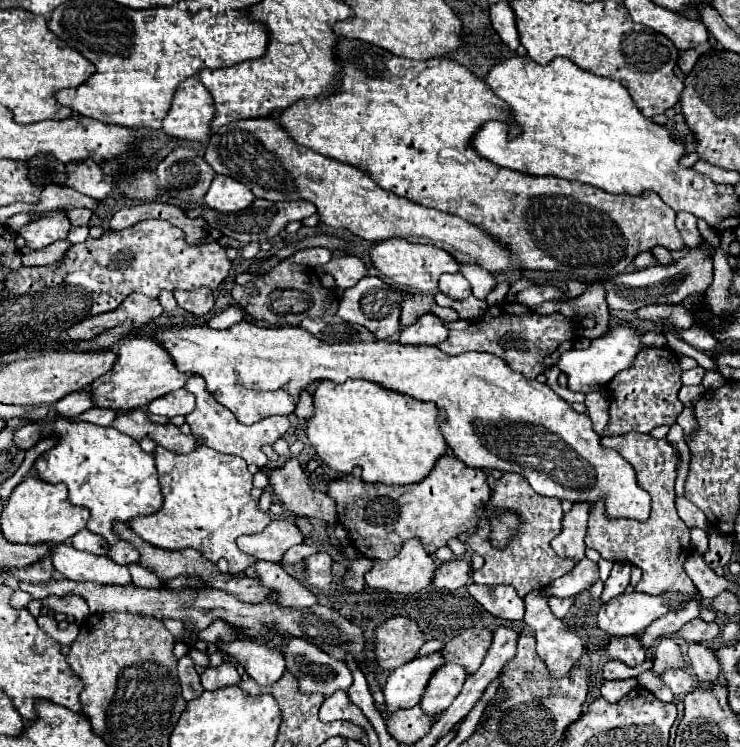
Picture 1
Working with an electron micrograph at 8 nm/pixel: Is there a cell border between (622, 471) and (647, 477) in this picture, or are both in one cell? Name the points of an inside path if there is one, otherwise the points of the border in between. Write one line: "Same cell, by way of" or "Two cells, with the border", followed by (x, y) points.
Two cells, with the border (649, 517), (651, 512), (651, 496), (637, 485), (634, 467), (615, 450), (604, 448), (600, 444), (600, 439)

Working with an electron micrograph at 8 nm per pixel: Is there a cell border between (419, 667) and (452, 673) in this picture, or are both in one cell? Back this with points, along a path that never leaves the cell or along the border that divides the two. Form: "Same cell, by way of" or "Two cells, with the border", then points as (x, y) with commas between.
Two cells, with the border (420, 705), (433, 675), (447, 663)

